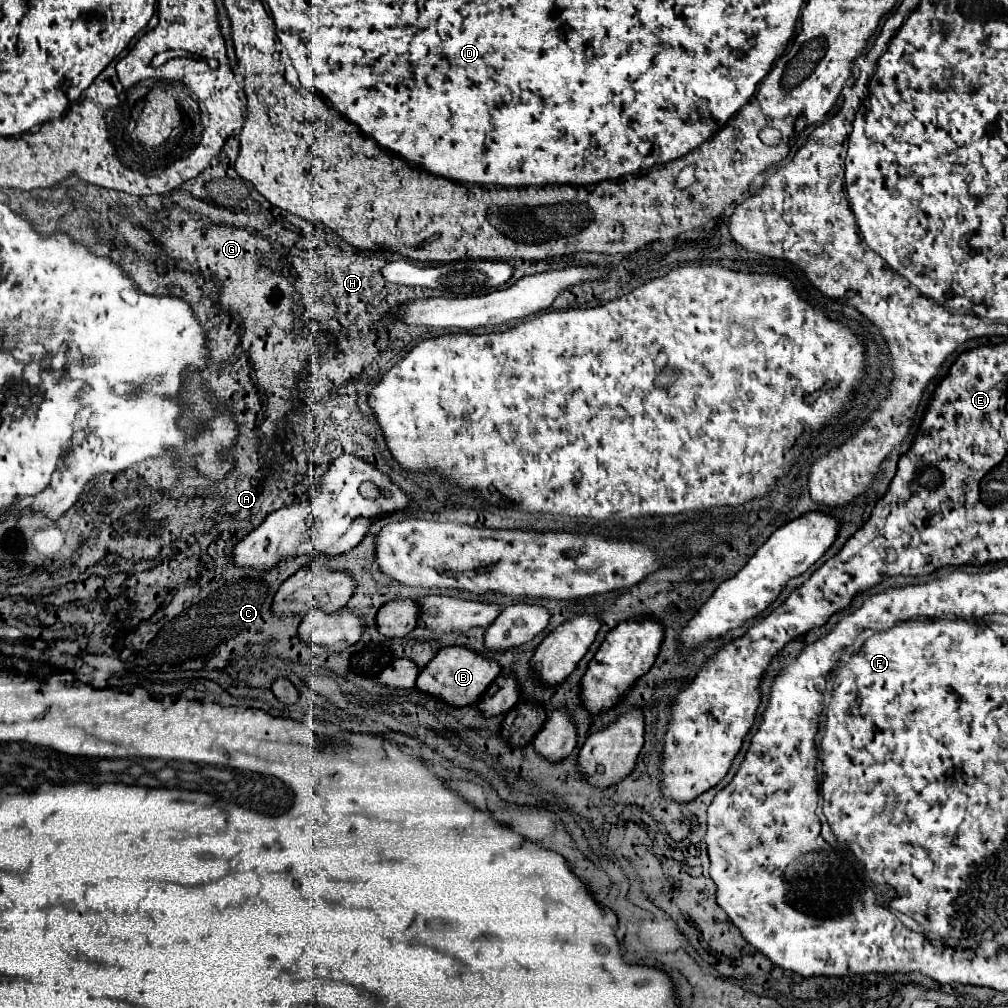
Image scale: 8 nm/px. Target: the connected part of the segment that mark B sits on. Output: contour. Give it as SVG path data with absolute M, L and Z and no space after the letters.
M447 645L447 647L441 647L441 651L427 663L425 669L421 669L415 687L455 707L463 707L479 701L479 697L485 693L485 689L493 683L493 679L499 673L501 673L501 665L495 659L485 657L483 653L477 653L465 645Z

